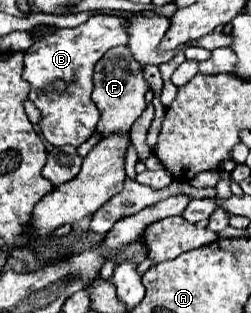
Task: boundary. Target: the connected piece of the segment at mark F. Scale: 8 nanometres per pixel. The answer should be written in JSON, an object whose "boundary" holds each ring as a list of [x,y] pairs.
{"boundary":[[[116,46],[104,54],[96,68],[94,68],[94,90],[92,90],[92,102],[102,112],[98,122],[98,132],[104,136],[108,134],[120,134],[128,132],[132,124],[140,118],[140,114],[146,108],[144,94],[150,90],[150,84],[144,78],[144,66],[134,60],[128,46]]]}

